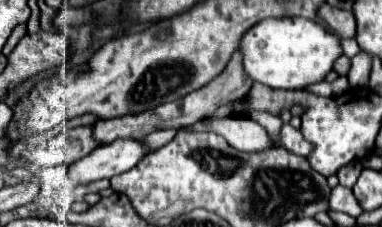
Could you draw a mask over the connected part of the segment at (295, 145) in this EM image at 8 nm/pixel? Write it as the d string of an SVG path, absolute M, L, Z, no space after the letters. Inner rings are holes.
M288 122L280 128L280 134L278 134L276 142L286 146L288 152L294 152L294 154L300 154L300 156L308 156L312 152L312 146L302 138L300 130L292 128Z

